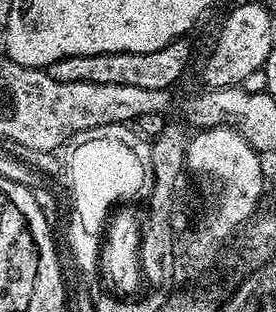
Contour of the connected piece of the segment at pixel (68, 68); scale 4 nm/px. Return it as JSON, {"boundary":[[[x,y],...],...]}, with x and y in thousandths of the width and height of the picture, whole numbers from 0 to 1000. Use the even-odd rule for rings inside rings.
{"boundary":[[[645,125],[583,157],[529,170],[362,170],[214,189],[170,215],[185,253],[214,266],[431,266],[446,279],[518,279],[533,292],[623,288],[685,208],[681,128]]]}

